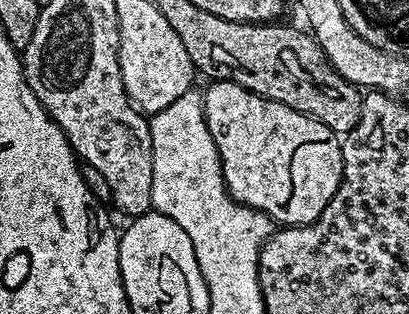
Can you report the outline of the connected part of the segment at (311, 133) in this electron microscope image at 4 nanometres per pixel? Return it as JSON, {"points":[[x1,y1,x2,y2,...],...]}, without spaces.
{"points":[[228,80,206,85,203,113,219,155,223,185,238,204,264,212,276,225,312,224,343,177,340,137,329,126]]}

